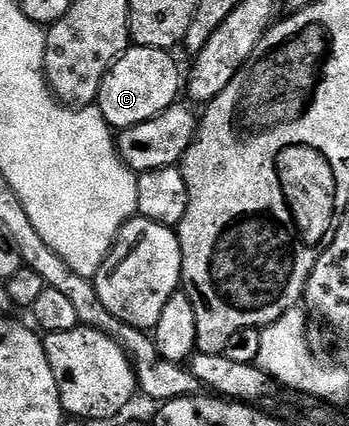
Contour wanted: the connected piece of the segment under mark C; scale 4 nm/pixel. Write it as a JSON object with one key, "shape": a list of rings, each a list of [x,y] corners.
{"shape":[[[142,47],[128,48],[107,70],[103,76],[103,82],[99,88],[99,100],[97,108],[101,116],[111,126],[112,130],[128,129],[137,123],[145,123],[157,115],[164,113],[170,105],[176,104],[178,95],[181,93],[181,69],[175,66],[172,54],[166,49],[145,49]]]}

